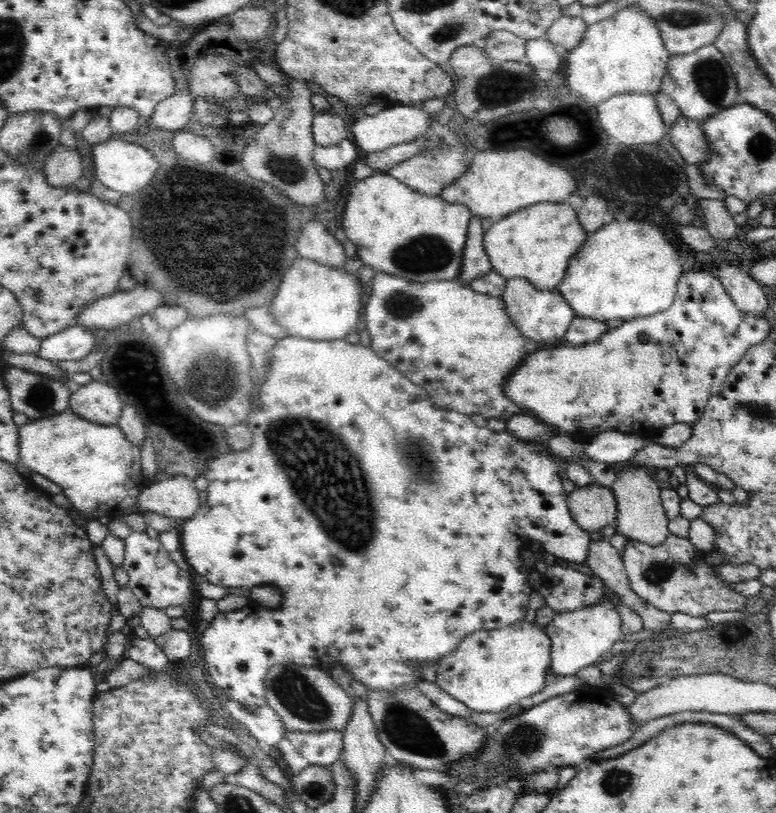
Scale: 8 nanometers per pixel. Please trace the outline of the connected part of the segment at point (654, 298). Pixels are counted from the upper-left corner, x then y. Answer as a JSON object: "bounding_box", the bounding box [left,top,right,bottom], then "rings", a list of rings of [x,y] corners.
{"bounding_box":[557,220,683,323],"rings":[[[627,220],[625,222],[611,222],[607,225],[604,224],[602,228],[594,231],[591,234],[588,234],[587,239],[584,241],[584,244],[576,251],[576,254],[572,256],[570,262],[568,263],[568,268],[566,269],[563,279],[559,282],[557,286],[557,291],[563,295],[566,299],[566,302],[572,306],[572,311],[577,318],[582,319],[592,319],[600,323],[607,323],[610,320],[621,320],[621,321],[630,321],[636,318],[653,316],[662,312],[665,312],[670,308],[672,302],[674,302],[675,292],[677,289],[678,281],[682,276],[682,263],[683,259],[681,258],[682,252],[681,247],[676,243],[676,240],[671,236],[670,238],[666,236],[666,233],[660,229],[660,225],[656,225],[651,222],[646,221],[637,221]]]}

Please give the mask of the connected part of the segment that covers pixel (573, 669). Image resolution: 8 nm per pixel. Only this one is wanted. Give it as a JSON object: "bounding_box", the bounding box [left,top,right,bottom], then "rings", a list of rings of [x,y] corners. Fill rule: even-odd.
{"bounding_box":[544,592,622,676],"rings":[[[605,592],[605,598],[600,604],[570,612],[557,612],[552,622],[544,626],[552,643],[549,667],[556,676],[576,675],[590,664],[603,665],[608,655],[619,648],[622,619],[614,606]]]}

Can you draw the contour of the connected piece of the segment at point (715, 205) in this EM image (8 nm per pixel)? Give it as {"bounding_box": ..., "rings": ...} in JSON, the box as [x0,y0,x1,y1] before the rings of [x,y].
{"bounding_box":[698,199,737,244],"rings":[[[699,199],[698,202],[705,216],[706,229],[713,240],[719,244],[732,240],[736,236],[737,226],[734,217],[726,211],[724,200]]]}

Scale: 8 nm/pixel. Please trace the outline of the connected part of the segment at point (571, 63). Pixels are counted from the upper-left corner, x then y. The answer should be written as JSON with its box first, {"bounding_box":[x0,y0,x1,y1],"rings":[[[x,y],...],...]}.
{"bounding_box":[564,6,670,105],"rings":[[[626,6],[612,18],[587,26],[579,44],[566,54],[564,83],[573,95],[594,105],[626,92],[653,94],[660,91],[670,57],[655,20],[635,6]]]}

